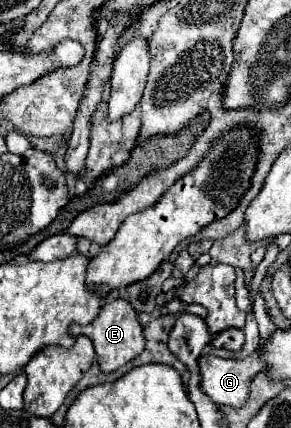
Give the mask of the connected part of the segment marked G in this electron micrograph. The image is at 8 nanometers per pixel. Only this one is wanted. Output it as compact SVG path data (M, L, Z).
M256 349L244 359L222 359L216 355L202 357L202 391L218 405L242 407L248 401L252 379L266 367L260 353L262 351Z

